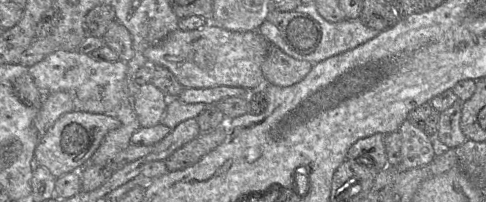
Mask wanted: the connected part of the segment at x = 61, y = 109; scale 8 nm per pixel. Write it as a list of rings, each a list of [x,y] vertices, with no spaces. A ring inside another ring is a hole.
[[[68,92],[47,94],[34,120],[40,138],[62,115],[72,111],[74,111],[73,98]]]

